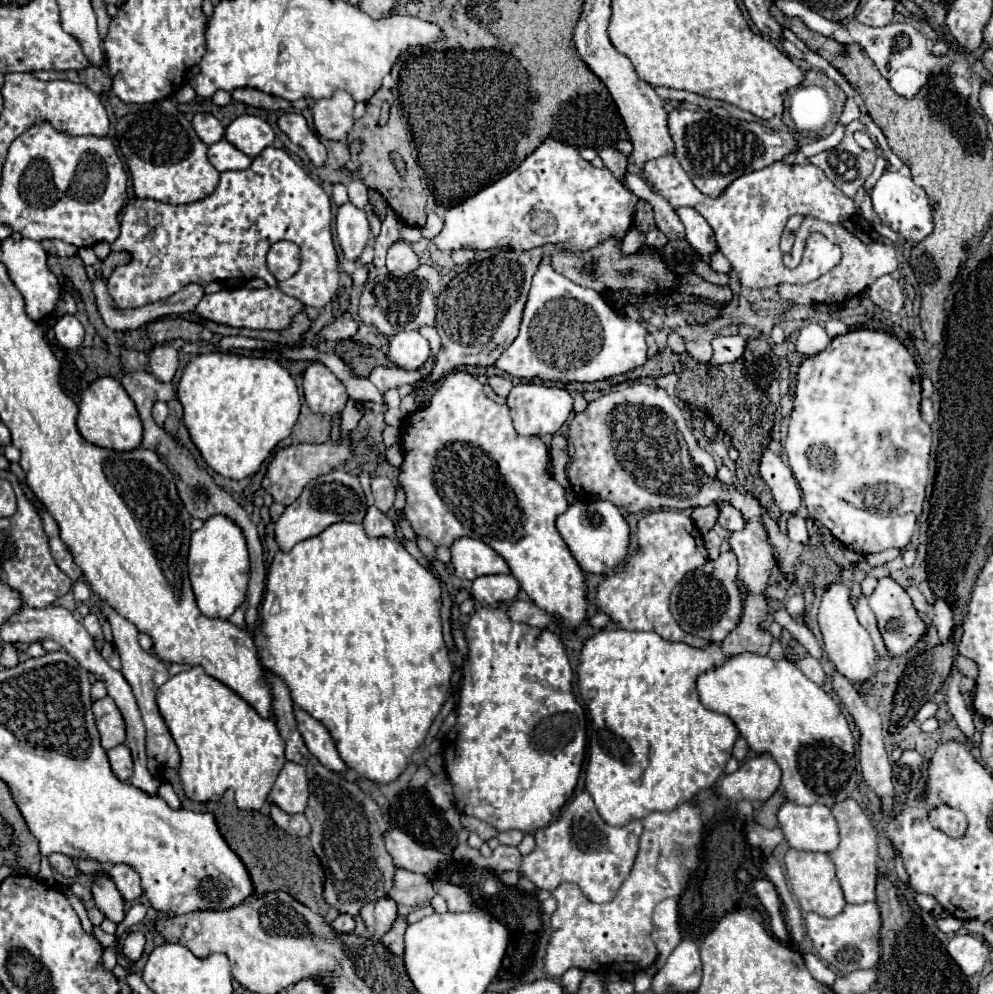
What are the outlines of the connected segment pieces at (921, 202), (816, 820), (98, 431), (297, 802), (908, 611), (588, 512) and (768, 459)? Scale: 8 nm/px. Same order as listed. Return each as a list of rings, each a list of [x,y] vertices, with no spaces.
[[[903,165],[898,170],[885,170],[883,176],[877,180],[871,192],[871,202],[873,210],[881,218],[885,226],[889,226],[893,232],[897,232],[903,240],[913,240],[919,242],[925,236],[931,234],[933,222],[931,222],[931,206],[927,200],[927,194],[923,188],[919,188],[913,182],[911,171],[907,165]]]
[[[785,802],[777,814],[781,830],[795,850],[829,854],[839,844],[839,826],[825,804],[799,806]]]
[[[111,376],[97,378],[81,394],[77,428],[87,442],[91,442],[95,446],[109,448],[109,450],[117,450],[117,452],[135,450],[143,438],[143,426],[141,426],[141,420],[139,420],[139,414],[135,410],[133,400],[127,396],[121,382],[117,378],[111,378]]]
[[[287,762],[279,772],[279,778],[275,780],[267,796],[267,802],[271,806],[281,808],[285,814],[297,814],[297,812],[305,812],[307,798],[309,798],[309,790],[307,790],[305,768]]]
[[[881,578],[877,588],[873,590],[873,594],[869,596],[869,608],[873,610],[875,618],[877,618],[877,626],[879,632],[883,636],[883,642],[887,646],[887,652],[891,656],[899,656],[905,654],[925,632],[925,624],[923,620],[917,616],[917,610],[911,604],[911,598],[907,596],[907,592],[893,580],[893,578]]]
[[[597,500],[597,502],[577,502],[571,504],[559,518],[557,530],[565,540],[567,548],[571,550],[573,558],[581,566],[583,572],[591,574],[607,574],[611,572],[627,554],[629,546],[629,526],[621,516],[619,508],[611,502]]]
[[[769,448],[763,452],[763,458],[761,458],[761,478],[773,490],[773,498],[779,510],[787,516],[797,514],[801,506],[801,488],[791,468],[779,456],[775,456]]]

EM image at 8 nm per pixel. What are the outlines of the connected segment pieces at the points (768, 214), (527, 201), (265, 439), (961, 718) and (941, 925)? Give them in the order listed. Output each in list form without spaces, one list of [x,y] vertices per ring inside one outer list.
[[[667,154],[643,164],[643,178],[651,190],[663,196],[673,208],[695,208],[713,228],[717,248],[731,262],[741,286],[767,288],[777,284],[799,284],[803,274],[785,268],[779,250],[779,236],[793,214],[815,216],[825,222],[845,222],[855,214],[855,202],[847,198],[833,182],[813,164],[789,166],[777,162],[733,180],[717,198],[701,194],[681,168],[675,154]]]
[[[547,138],[513,172],[485,186],[483,190],[469,196],[467,200],[449,206],[445,210],[445,226],[441,234],[437,234],[431,242],[439,250],[449,250],[449,252],[461,250],[461,248],[489,250],[489,248],[503,248],[503,246],[511,246],[511,250],[515,252],[525,252],[531,248],[553,244],[561,252],[579,256],[599,246],[607,238],[625,238],[625,234],[633,226],[637,202],[639,198],[631,194],[607,168],[601,168],[601,170],[593,168],[591,162],[585,162],[573,146]]]
[[[227,352],[195,356],[181,372],[177,382],[177,398],[183,404],[183,422],[189,436],[199,448],[207,466],[217,474],[235,480],[253,476],[261,468],[271,450],[291,434],[301,410],[297,384],[283,366],[271,358],[247,358]]]
[[[955,670],[953,678],[951,678],[951,684],[947,688],[947,706],[949,706],[949,710],[951,710],[951,714],[953,714],[955,722],[957,722],[957,726],[963,730],[963,734],[967,738],[971,738],[973,736],[973,712],[967,708],[963,696],[959,692],[961,678],[963,676],[959,674],[959,670]]]
[[[947,916],[945,920],[937,920],[937,928],[945,934],[951,934],[951,932],[959,932],[963,928],[963,922],[955,916]]]

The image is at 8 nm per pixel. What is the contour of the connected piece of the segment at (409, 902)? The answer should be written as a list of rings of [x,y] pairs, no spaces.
[[[395,868],[393,886],[387,892],[387,896],[391,900],[395,900],[397,904],[411,906],[411,908],[429,904],[435,894],[437,894],[435,888],[427,882],[425,876],[409,872],[409,870],[403,870],[403,868]]]

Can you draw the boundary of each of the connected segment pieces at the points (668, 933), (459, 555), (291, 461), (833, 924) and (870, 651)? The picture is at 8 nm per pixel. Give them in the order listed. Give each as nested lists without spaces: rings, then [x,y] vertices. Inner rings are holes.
[[[667,898],[655,906],[651,938],[659,950],[659,958],[657,958],[655,966],[657,966],[657,970],[661,970],[667,962],[669,952],[683,938],[681,926],[679,926],[679,898]]]
[[[475,538],[455,540],[451,554],[453,554],[451,564],[455,568],[455,574],[463,580],[475,580],[477,576],[511,572],[507,562],[493,548]]]
[[[339,418],[331,420],[331,424],[333,424],[331,442],[327,444],[297,444],[297,446],[287,446],[287,448],[277,450],[261,482],[261,486],[275,498],[275,502],[285,504],[285,506],[293,504],[311,480],[329,474],[335,466],[351,458],[353,452],[351,452],[349,440],[339,440]]]
[[[865,902],[865,904],[847,904],[841,914],[833,918],[819,916],[815,912],[809,912],[805,916],[807,924],[807,936],[813,942],[813,948],[819,958],[823,958],[833,970],[841,974],[849,974],[851,970],[857,968],[873,968],[879,962],[879,928],[881,928],[881,918],[875,902]]]
[[[831,584],[831,588],[823,594],[819,608],[819,628],[825,642],[825,652],[839,674],[843,674],[853,684],[861,684],[877,676],[877,650],[869,632],[865,632],[865,628],[857,622],[851,604],[851,592],[845,584]]]

